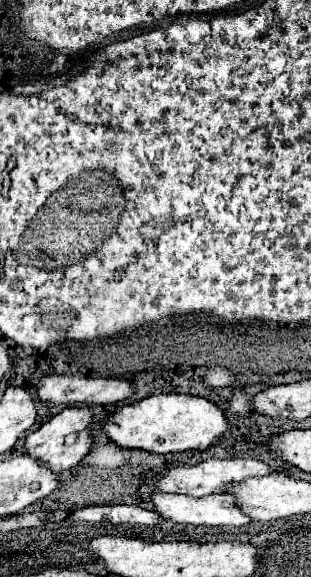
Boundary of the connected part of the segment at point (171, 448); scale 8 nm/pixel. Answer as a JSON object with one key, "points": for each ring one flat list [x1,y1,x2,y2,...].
{"points":[[159,394,119,408,101,422,101,430,121,448,169,454,183,450,207,450,229,428,225,414,209,400,187,394]]}

